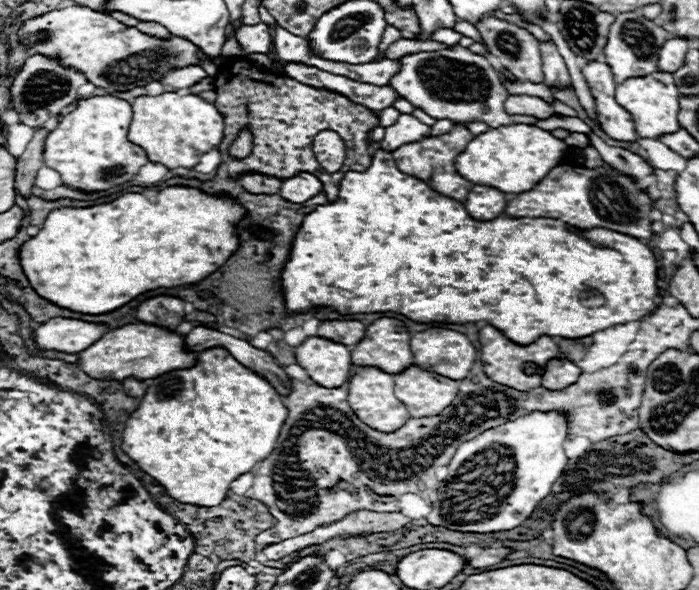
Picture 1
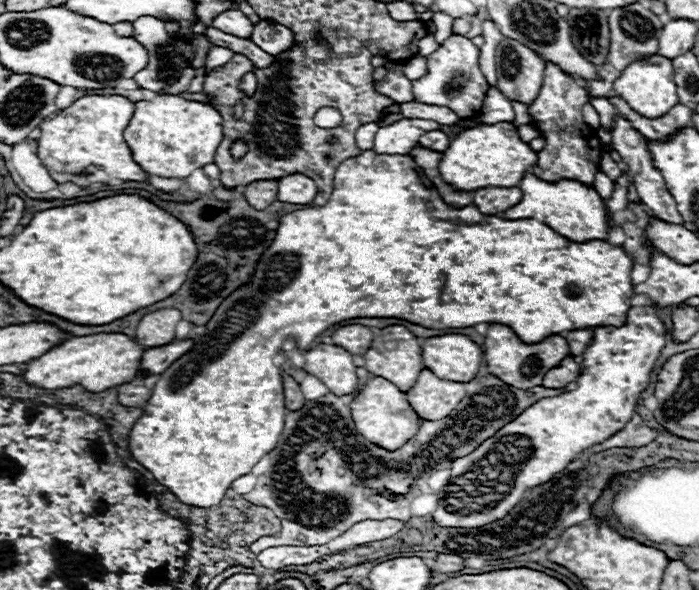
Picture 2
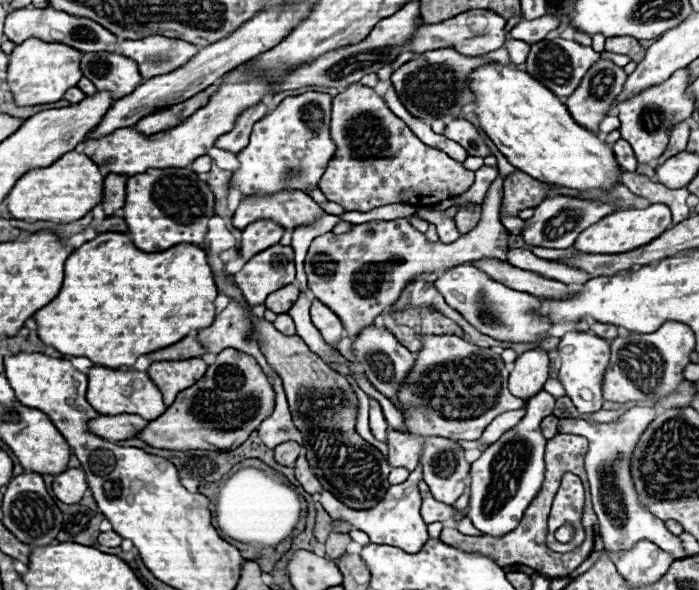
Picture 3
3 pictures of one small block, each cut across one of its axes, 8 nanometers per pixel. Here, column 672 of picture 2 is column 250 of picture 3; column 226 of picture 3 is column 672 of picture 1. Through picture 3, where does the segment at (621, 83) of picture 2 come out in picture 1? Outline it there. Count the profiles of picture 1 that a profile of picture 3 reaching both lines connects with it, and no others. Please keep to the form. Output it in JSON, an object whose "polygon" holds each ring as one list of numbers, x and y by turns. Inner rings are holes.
{"polygon":[[652,72,648,76,638,76,624,80,616,86,616,102,624,106,628,112,632,112,636,132,640,138,656,138,664,132,676,132,680,128,678,124,678,88,674,82,674,76,670,72]]}

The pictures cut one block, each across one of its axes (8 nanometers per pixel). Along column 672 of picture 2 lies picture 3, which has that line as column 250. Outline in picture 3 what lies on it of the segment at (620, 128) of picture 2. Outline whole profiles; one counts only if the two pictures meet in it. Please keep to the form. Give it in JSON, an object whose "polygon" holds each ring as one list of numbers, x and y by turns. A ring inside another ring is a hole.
{"polygon":[[278,192,274,196,244,198,232,216,232,226,244,230,254,220,274,220,286,230,314,224,322,218,322,208,304,192]]}

